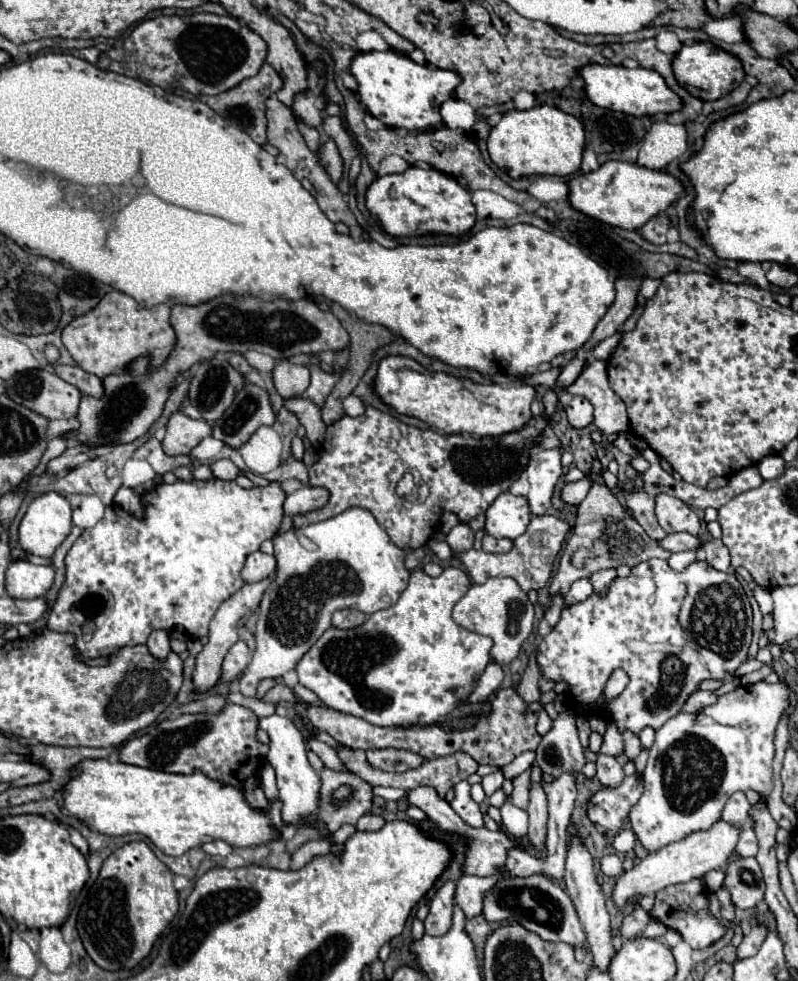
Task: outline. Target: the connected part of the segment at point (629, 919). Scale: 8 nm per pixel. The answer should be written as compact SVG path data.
M638 907L638 909L634 909L630 915L626 915L622 919L622 925L620 925L618 933L624 939L634 939L636 935L640 935L644 931L644 927L646 927L648 921L650 921L650 915L642 907Z

